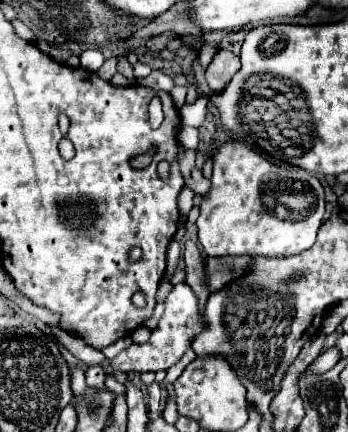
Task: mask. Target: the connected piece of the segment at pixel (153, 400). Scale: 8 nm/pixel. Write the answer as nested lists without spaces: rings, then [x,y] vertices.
[[[154,381],[154,383],[150,383],[150,385],[146,385],[146,393],[148,393],[148,407],[150,407],[150,411],[154,411],[154,409],[158,409],[158,405],[160,405],[160,399],[162,399],[162,389],[160,389],[160,385]]]

